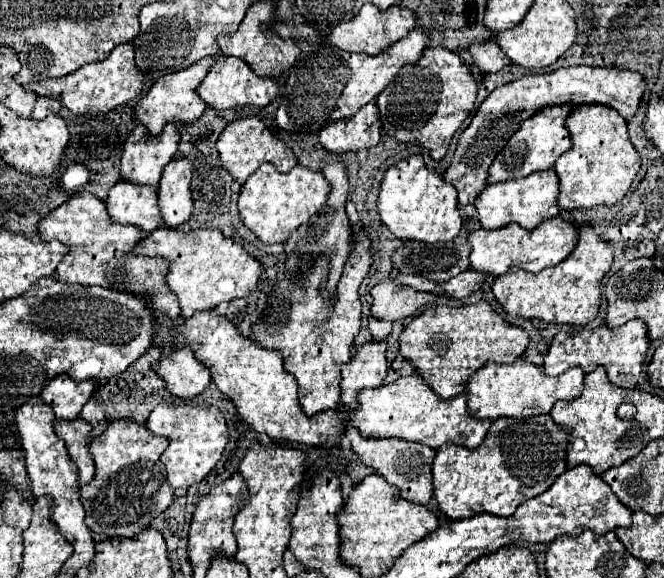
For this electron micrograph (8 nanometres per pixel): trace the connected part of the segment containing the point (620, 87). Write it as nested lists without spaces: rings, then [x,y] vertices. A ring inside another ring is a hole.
[[[570,66],[558,68],[548,74],[530,74],[510,84],[498,86],[480,106],[476,116],[472,118],[470,126],[460,134],[456,154],[444,172],[444,178],[458,190],[460,204],[474,204],[478,194],[486,188],[488,168],[496,154],[506,146],[506,140],[520,128],[520,124],[530,118],[538,108],[550,104],[566,104],[572,102],[574,106],[580,104],[604,104],[630,122],[636,114],[642,94],[646,90],[646,82],[642,74],[622,70],[622,68],[598,68],[598,66]]]

